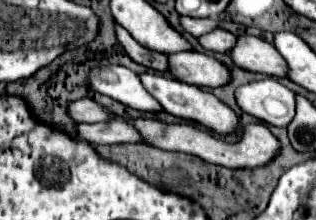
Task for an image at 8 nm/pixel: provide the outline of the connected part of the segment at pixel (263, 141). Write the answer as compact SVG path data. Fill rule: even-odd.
M127 120L131 122L145 138L147 144L157 146L161 150L175 150L175 152L187 152L193 156L199 156L201 160L207 160L209 164L227 166L227 168L259 168L269 164L279 154L279 140L271 134L271 130L265 124L249 124L243 128L241 140L237 144L227 144L225 140L215 138L211 132L201 132L195 126L189 124L163 124L157 120Z

